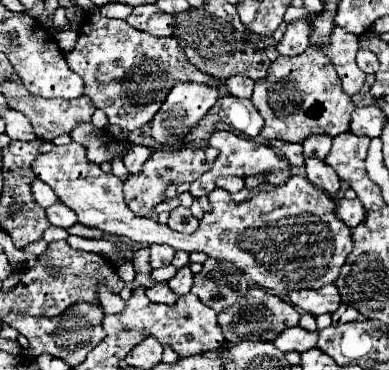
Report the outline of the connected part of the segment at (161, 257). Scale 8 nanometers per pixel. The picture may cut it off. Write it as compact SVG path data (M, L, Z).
M151 244L149 252L151 252L151 266L153 268L161 268L161 266L171 264L173 254L175 254L175 250L165 244Z

